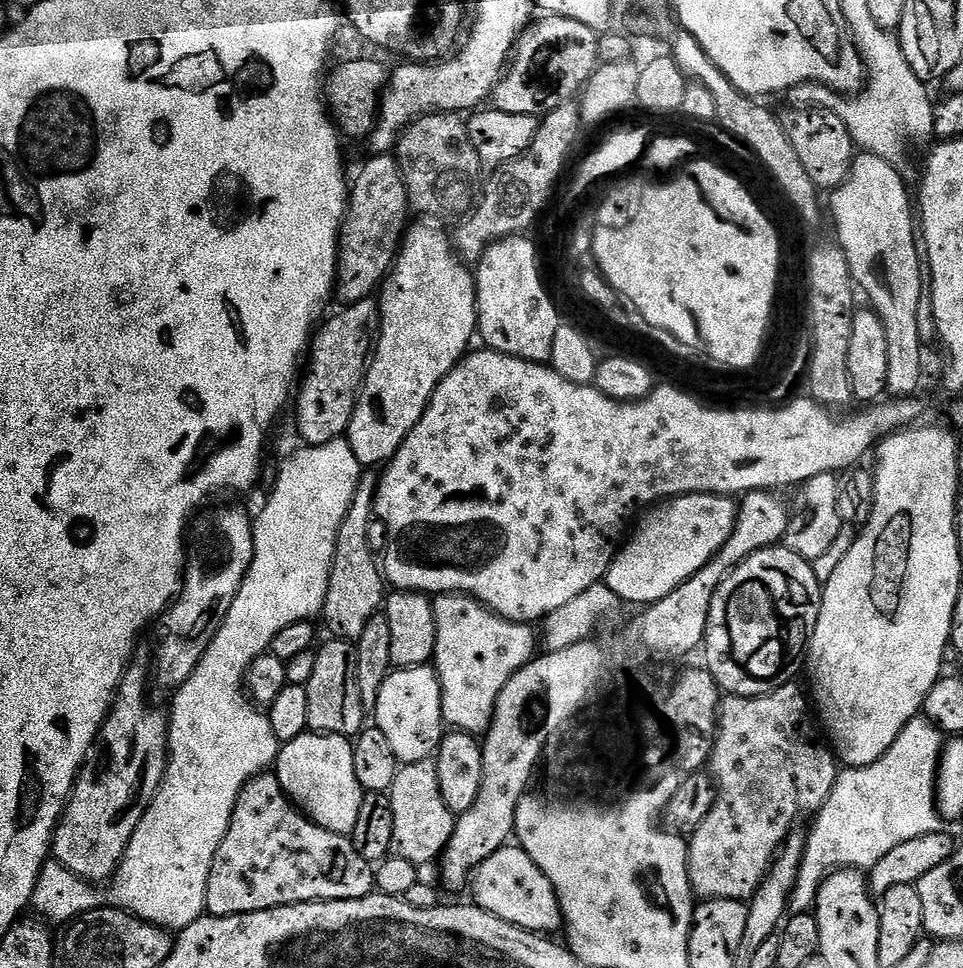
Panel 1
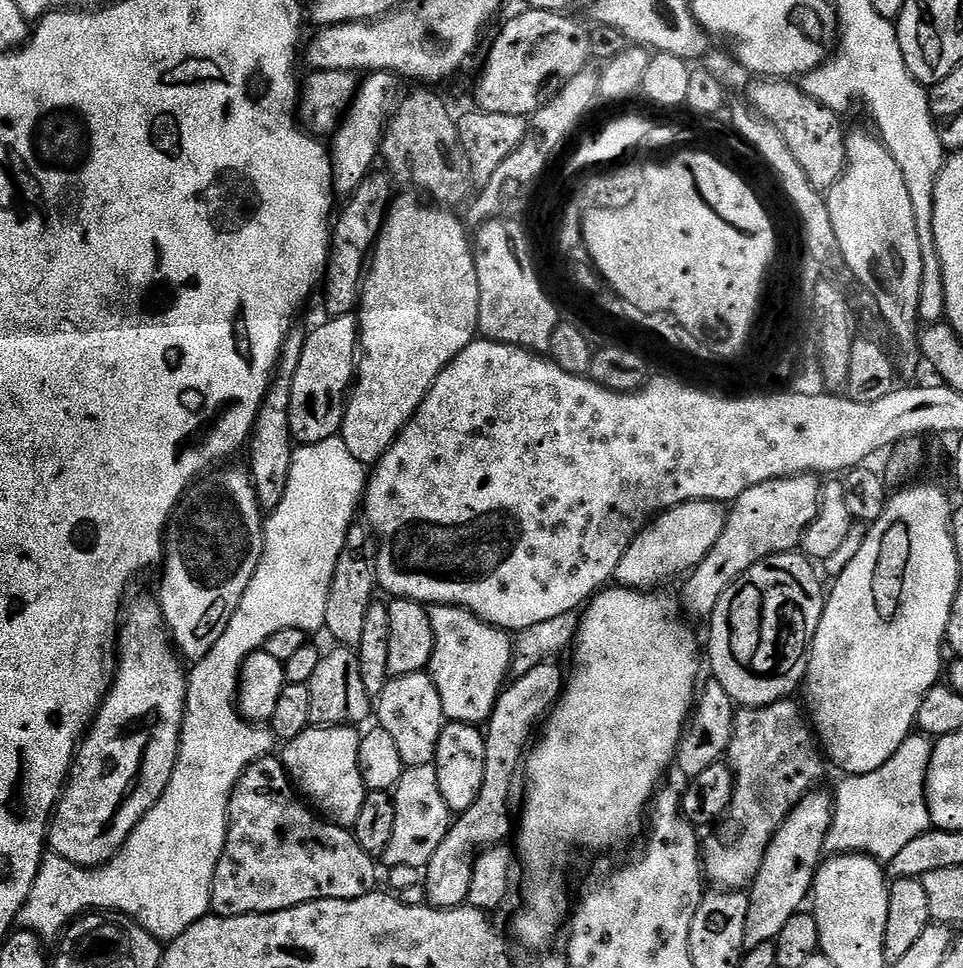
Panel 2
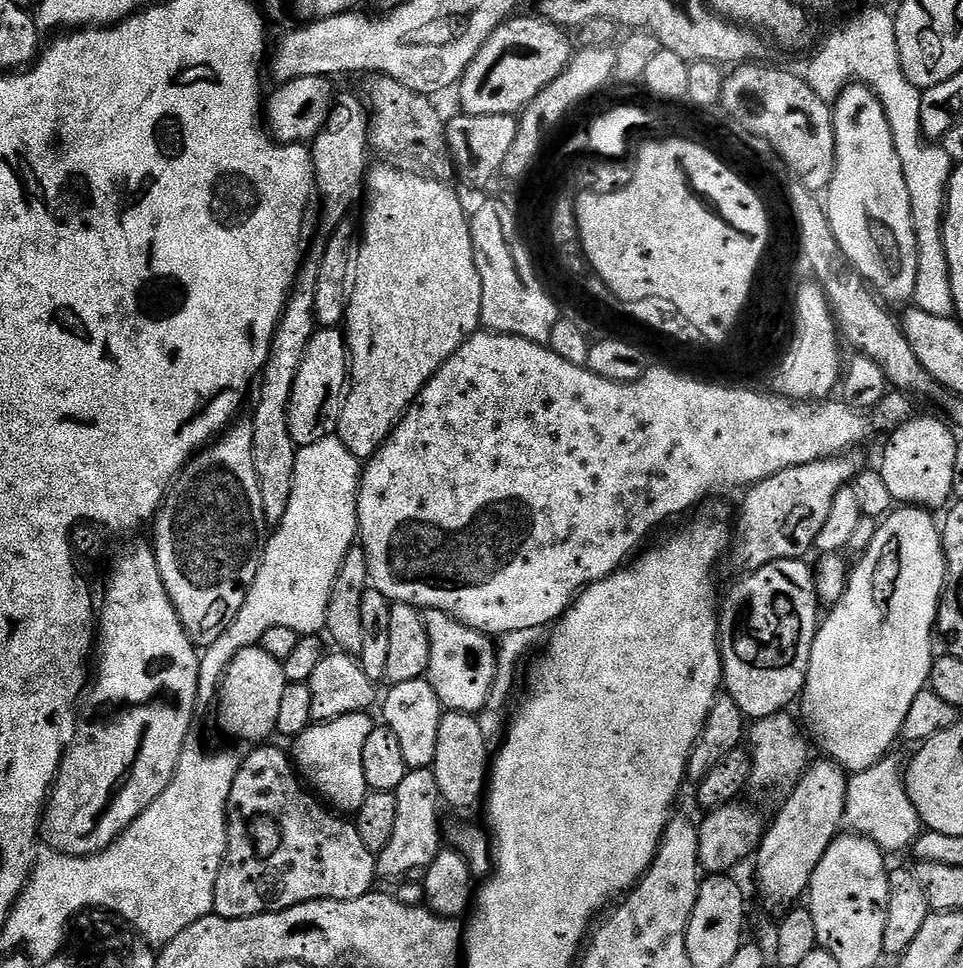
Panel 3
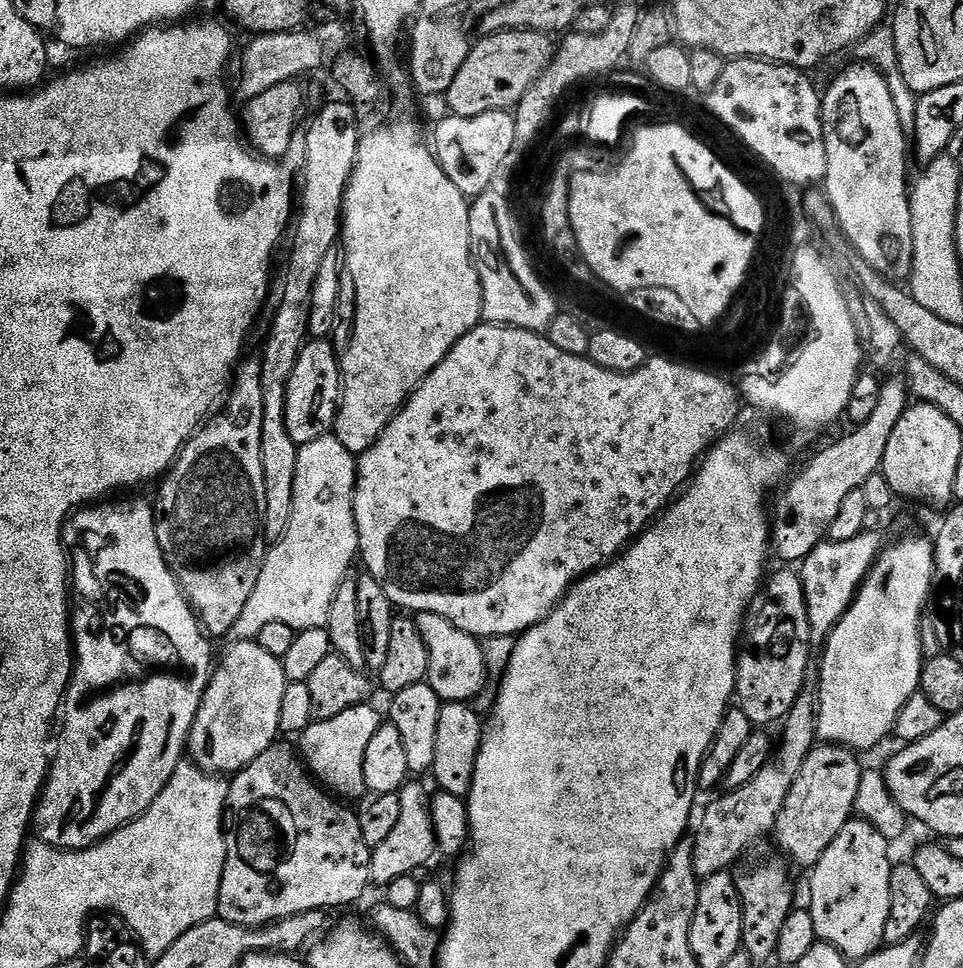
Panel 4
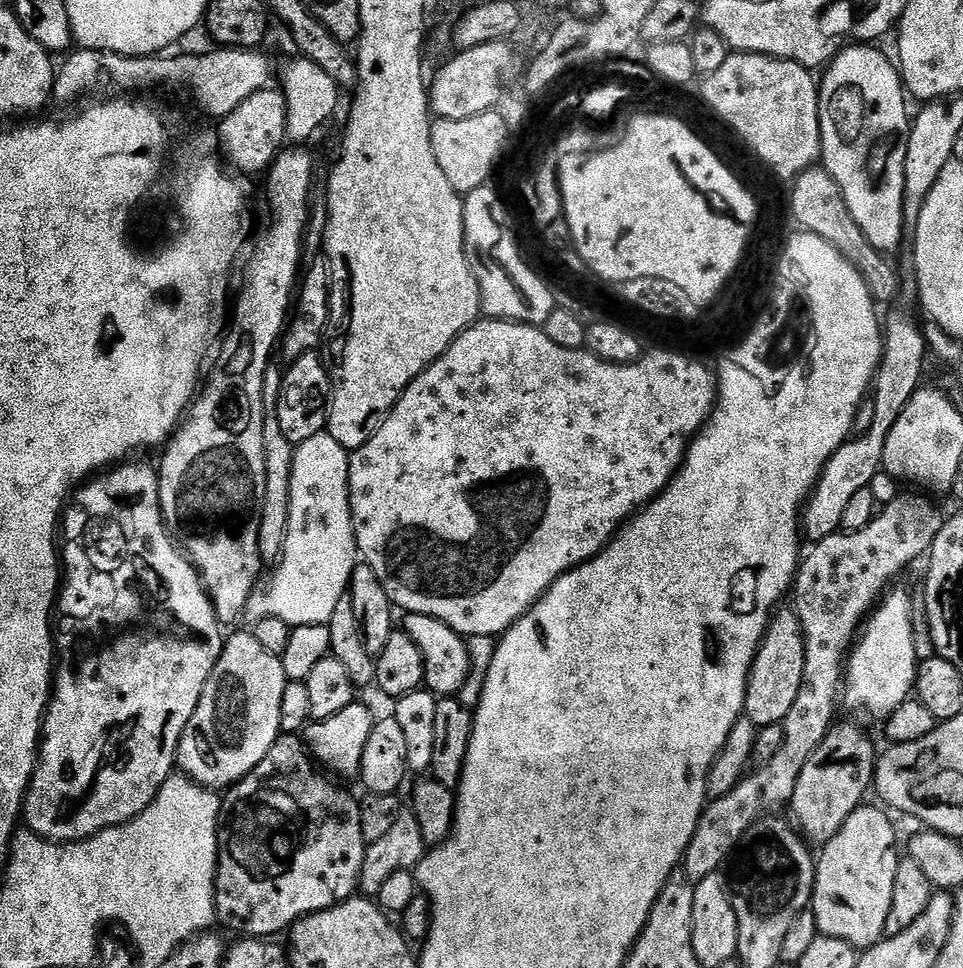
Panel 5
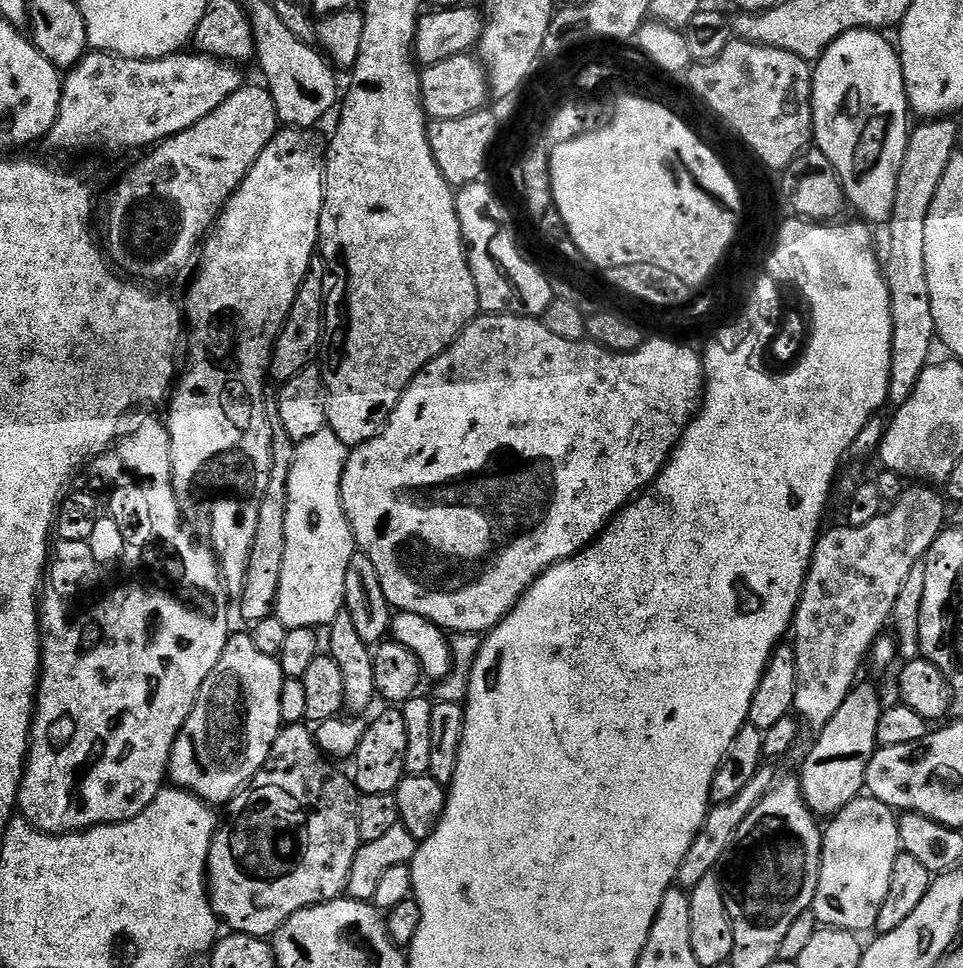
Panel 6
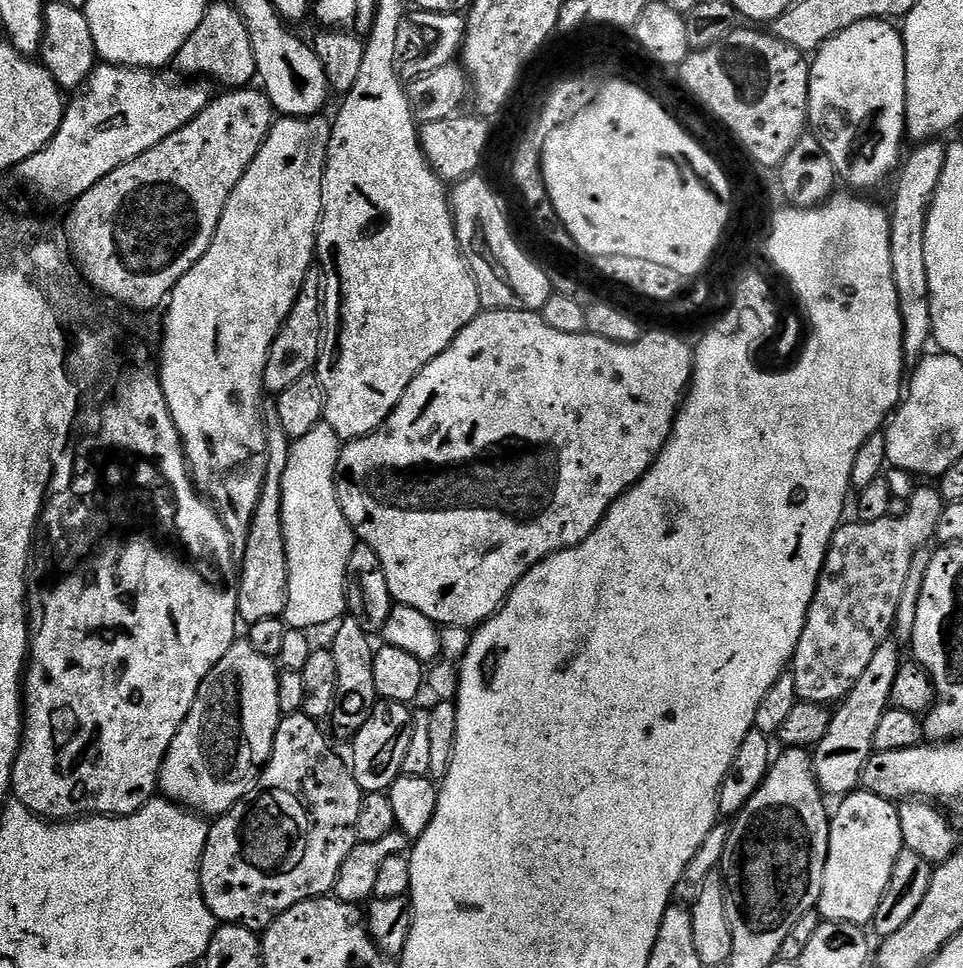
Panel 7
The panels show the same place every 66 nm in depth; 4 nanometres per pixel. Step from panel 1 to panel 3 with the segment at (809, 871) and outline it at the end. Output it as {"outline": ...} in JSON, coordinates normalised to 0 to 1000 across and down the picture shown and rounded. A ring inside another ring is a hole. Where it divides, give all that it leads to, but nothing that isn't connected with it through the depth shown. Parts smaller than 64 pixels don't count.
{"outline":[[[923,779],[916,785],[902,788],[900,791],[894,792],[897,794],[889,803],[886,801],[882,805],[875,847],[875,854],[882,861],[903,866],[920,882],[935,880],[938,876],[939,879],[946,877],[948,868],[957,858],[953,837],[950,836],[949,829],[946,827],[945,820],[942,819],[940,794],[928,782],[929,780]]]}

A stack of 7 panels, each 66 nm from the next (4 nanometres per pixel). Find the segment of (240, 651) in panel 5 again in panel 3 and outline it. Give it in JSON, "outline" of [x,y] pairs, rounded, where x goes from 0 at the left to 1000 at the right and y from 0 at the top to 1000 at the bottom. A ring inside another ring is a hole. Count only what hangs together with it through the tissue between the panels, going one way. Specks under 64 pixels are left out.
{"outline":[[[269,667],[252,669],[243,684],[239,684],[233,704],[228,707],[223,731],[229,754],[245,764],[259,764],[262,771],[277,765],[274,763],[287,756],[289,732],[299,707],[292,683],[280,680],[280,676],[276,676],[276,671]]]}

